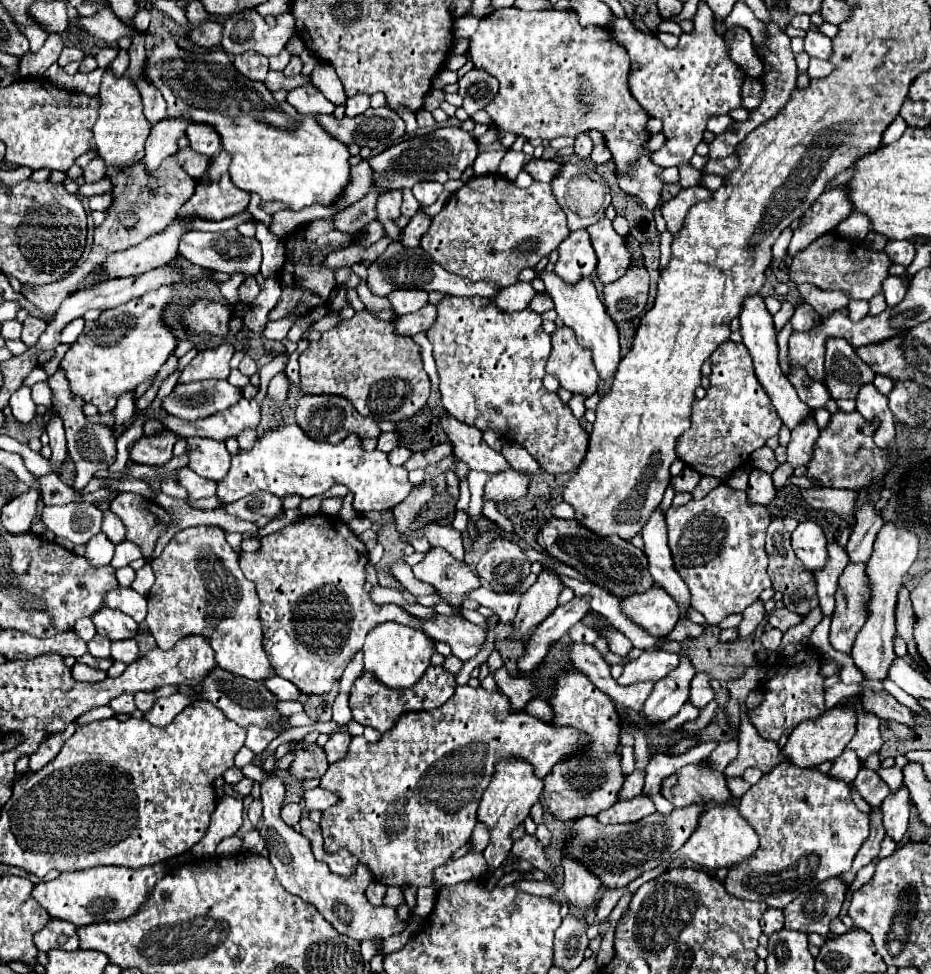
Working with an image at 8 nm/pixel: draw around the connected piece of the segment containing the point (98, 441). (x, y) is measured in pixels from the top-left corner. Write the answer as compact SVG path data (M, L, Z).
M57 370L51 378L49 378L49 386L53 390L53 406L55 410L61 414L63 424L65 424L65 434L67 434L67 450L69 450L69 458L75 464L75 490L81 490L87 486L87 482L95 476L95 472L99 470L107 470L115 458L117 458L117 448L115 448L115 438L113 432L107 426L99 426L99 424L91 424L85 414L83 414L83 400L73 396L69 390L69 382L65 380L65 374L61 370Z

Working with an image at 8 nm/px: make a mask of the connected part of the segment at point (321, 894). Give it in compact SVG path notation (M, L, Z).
M265 772L265 780L261 782L261 800L263 800L263 826L259 828L259 834L265 840L265 848L269 850L269 860L273 868L277 870L277 880L281 886L285 886L287 892L297 894L303 902L313 904L317 912L339 932L345 934L357 942L371 940L371 938L389 938L393 934L401 934L407 928L407 922L403 922L397 916L395 908L387 906L371 906L371 902L365 896L365 890L369 882L373 882L371 872L367 866L357 864L355 872L349 878L337 876L329 872L325 862L315 860L311 846L305 836L295 832L291 826L287 826L279 812L283 806L285 786L275 772Z

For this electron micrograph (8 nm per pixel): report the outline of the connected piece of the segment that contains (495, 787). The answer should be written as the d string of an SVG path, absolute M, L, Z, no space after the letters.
M501 758L499 762L495 762L493 780L487 786L487 790L481 798L479 810L477 810L477 818L483 824L487 824L491 830L491 842L483 850L489 870L497 870L505 862L505 858L511 850L511 836L509 836L511 830L515 830L519 824L523 824L531 806L539 800L541 792L543 792L543 780L535 776L535 770L529 762L523 762L519 758L505 758L505 760Z

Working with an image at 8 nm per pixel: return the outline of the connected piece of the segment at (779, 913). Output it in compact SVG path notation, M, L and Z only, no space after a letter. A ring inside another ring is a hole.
M769 908L763 916L761 916L761 928L763 932L769 936L773 932L779 932L783 928L783 910L779 908Z

